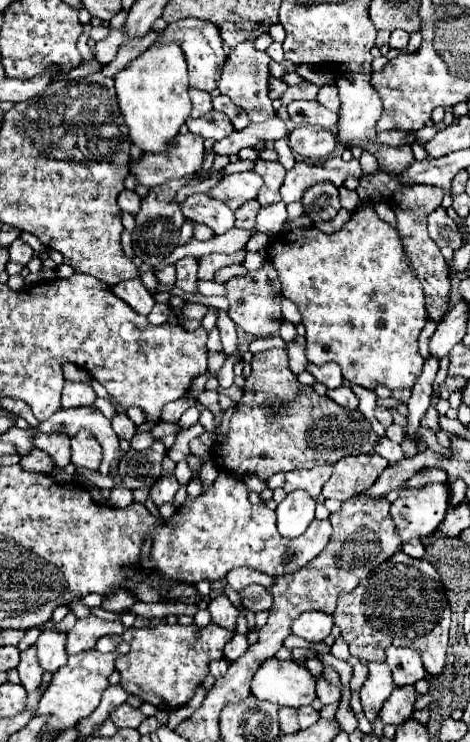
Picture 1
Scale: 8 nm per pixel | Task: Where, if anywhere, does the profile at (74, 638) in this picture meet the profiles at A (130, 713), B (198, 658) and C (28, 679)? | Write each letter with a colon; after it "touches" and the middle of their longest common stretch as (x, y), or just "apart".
A: apart
B: touches (109, 634)
C: apart

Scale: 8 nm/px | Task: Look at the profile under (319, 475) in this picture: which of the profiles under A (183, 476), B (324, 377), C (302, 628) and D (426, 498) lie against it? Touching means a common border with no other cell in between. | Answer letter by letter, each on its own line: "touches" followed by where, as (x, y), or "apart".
A: apart
B: apart
C: apart
D: apart

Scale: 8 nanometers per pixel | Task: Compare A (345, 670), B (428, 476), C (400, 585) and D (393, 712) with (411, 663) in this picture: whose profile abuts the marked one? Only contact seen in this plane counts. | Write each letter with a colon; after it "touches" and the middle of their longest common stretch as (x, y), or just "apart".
A: apart
B: apart
C: touches (408, 647)
D: touches (405, 685)

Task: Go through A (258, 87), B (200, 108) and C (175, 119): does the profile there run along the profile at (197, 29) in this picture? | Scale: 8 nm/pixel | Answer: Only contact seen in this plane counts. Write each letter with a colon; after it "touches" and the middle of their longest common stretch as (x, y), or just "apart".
A: touches (221, 71)
B: touches (199, 89)
C: touches (183, 54)

